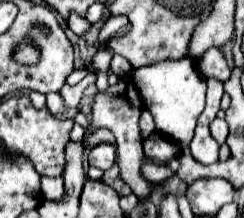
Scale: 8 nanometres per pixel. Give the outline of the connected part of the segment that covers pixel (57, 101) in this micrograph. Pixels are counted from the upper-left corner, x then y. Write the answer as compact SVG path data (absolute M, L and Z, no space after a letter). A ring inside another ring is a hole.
M54 92L46 94L46 104L48 104L50 112L52 112L54 116L58 116L60 120L64 120L64 118L74 118L74 116L76 116L76 110L72 110L72 108L66 108L66 106L64 106L64 102L62 102L60 94L54 94Z

